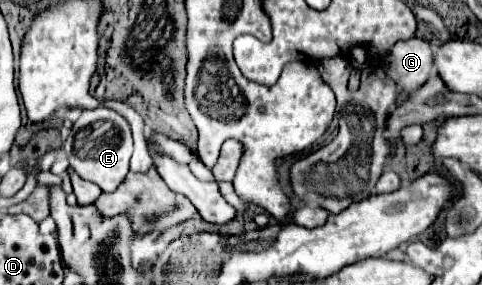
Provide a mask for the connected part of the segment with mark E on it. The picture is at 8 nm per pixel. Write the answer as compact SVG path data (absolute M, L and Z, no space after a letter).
M99 107L95 111L83 111L83 117L79 117L77 123L73 125L73 131L81 131L81 129L89 131L87 139L91 139L91 141L83 149L75 149L73 139L69 139L65 143L65 151L69 153L71 169L81 179L99 185L103 191L113 191L115 187L119 187L125 181L125 177L129 173L129 159L133 155L133 139L131 139L129 123L115 111Z

